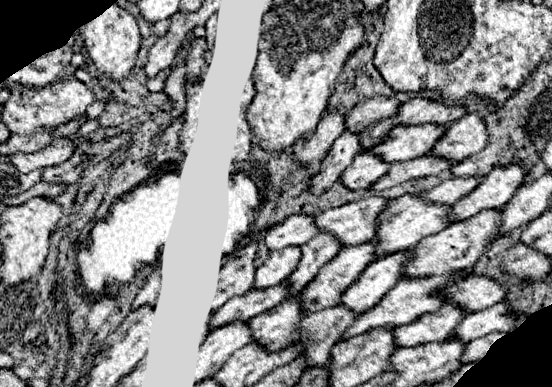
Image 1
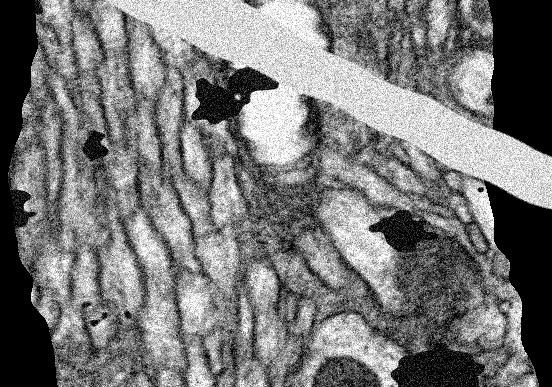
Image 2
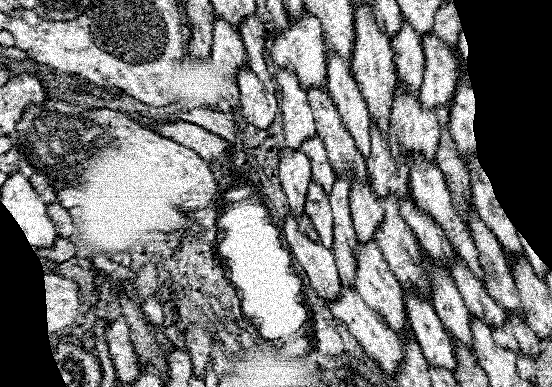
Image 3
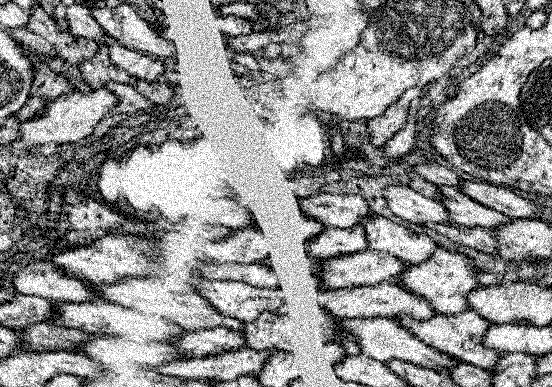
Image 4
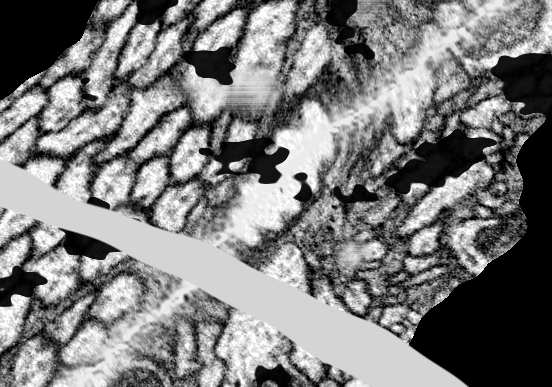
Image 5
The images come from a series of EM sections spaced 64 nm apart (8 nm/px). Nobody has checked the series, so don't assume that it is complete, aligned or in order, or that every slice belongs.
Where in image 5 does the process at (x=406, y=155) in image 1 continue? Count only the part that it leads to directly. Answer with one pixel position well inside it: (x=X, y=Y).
(x=95, y=337)

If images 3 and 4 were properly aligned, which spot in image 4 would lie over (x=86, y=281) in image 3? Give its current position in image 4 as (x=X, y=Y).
(x=280, y=17)

